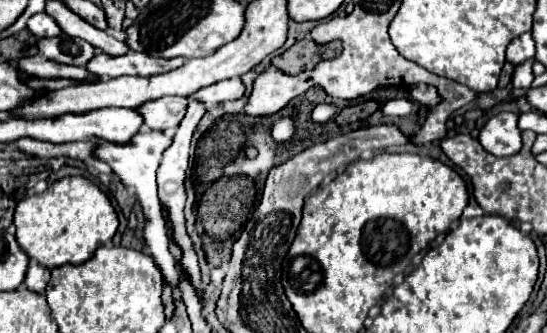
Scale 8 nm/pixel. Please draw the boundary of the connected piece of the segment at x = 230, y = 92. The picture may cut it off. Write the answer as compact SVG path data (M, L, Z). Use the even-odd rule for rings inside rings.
M230 79L230 81L220 81L206 89L200 89L194 95L194 99L206 101L206 105L210 105L210 103L224 103L224 101L240 99L240 97L244 97L244 93L246 93L246 87L244 87L242 79Z

